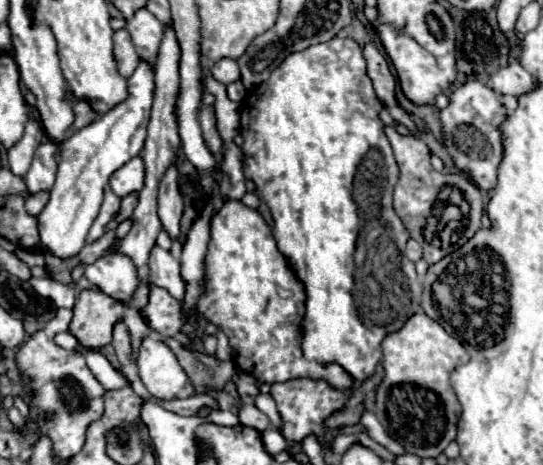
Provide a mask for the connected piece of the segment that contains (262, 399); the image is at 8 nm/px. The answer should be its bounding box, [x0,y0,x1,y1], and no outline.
[256,395,282,429]

